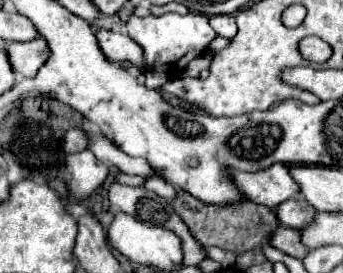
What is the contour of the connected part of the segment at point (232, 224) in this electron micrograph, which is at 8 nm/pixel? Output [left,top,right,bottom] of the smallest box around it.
[169,190,279,252]

